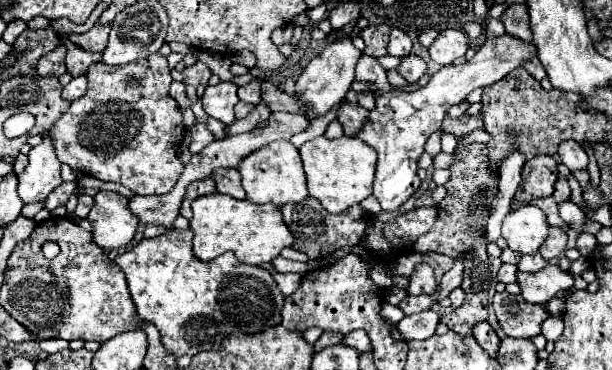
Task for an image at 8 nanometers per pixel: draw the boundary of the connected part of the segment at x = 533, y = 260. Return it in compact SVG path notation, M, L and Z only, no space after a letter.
M531 253L531 255L523 255L519 261L519 271L527 271L527 273L535 273L541 271L543 267L547 267L549 263L539 255L539 253Z

